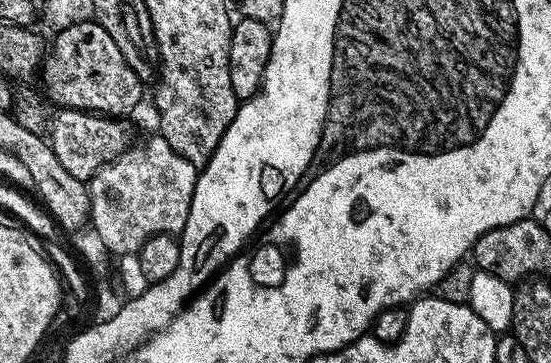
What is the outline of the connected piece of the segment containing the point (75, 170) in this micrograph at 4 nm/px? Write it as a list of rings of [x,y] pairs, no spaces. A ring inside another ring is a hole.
[[[61,107],[52,112],[51,122],[47,128],[49,147],[55,153],[55,157],[59,157],[63,169],[71,173],[71,177],[88,181],[104,163],[109,163],[115,156],[122,155],[125,148],[130,146],[129,131],[121,123],[124,122],[120,118],[95,111]]]

